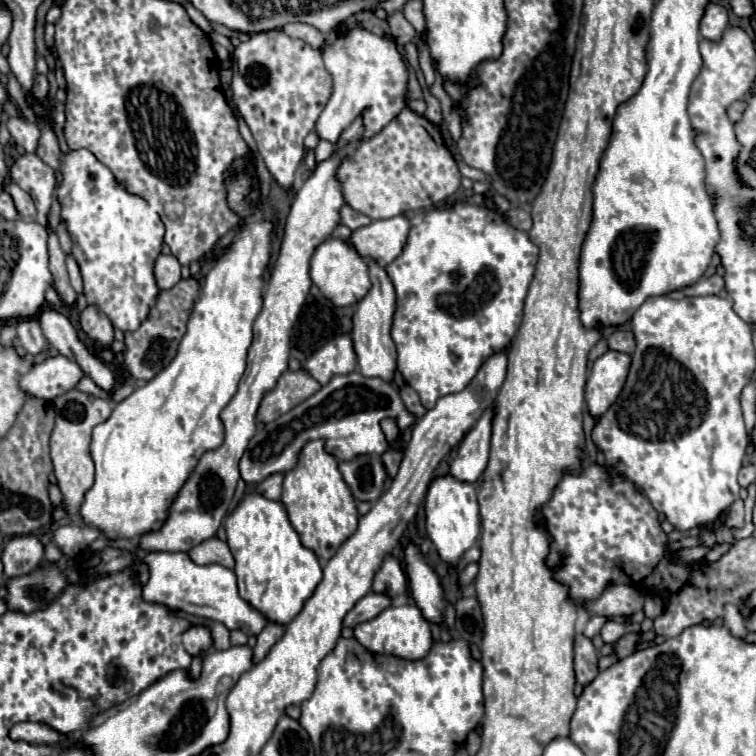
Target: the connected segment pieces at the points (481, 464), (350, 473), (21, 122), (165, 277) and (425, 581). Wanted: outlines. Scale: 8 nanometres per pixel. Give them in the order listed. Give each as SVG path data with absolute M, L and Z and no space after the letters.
M488 408L478 424L464 436L458 446L458 456L450 462L448 474L460 482L476 484L482 476L488 454L490 454L490 430L492 430L492 408Z
M358 456L350 462L340 462L340 470L356 500L376 502L386 488L386 470L380 456Z
M18 116L18 118L8 120L8 130L18 146L22 146L26 152L36 152L38 140L42 136L42 130L38 124L32 124L24 120L22 116Z
M160 254L154 266L154 274L160 290L170 290L172 286L176 286L176 282L182 280L182 266L176 256Z
M406 546L406 572L410 582L410 594L424 618L430 622L442 622L442 588L436 572L426 564L416 546Z

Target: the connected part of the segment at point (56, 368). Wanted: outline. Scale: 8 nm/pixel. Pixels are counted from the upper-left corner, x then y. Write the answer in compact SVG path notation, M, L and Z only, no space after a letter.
M58 354L46 358L44 364L36 364L28 374L24 374L20 378L20 390L34 398L54 400L60 394L72 390L82 376L84 374L76 362L70 362Z

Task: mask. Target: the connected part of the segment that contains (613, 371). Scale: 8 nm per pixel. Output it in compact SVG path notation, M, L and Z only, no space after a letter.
M614 350L604 352L592 362L586 382L586 406L592 418L600 418L618 398L628 376L628 366L630 356Z

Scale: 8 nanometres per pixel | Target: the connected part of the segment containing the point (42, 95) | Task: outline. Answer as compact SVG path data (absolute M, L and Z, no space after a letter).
M38 74L38 76L36 76L36 84L34 84L34 96L36 96L38 100L46 100L48 90L50 90L48 78L46 78L44 74Z

